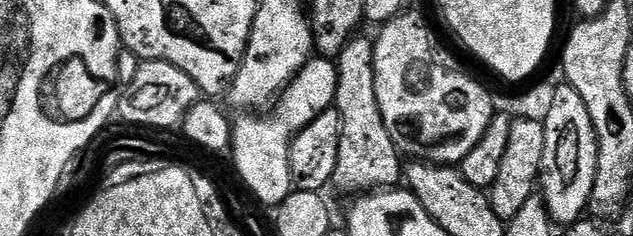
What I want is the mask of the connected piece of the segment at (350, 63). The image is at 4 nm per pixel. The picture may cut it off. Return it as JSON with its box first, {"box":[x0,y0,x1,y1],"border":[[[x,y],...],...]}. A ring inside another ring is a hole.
{"box":[332,35,402,195],"border":[[[356,35],[335,58],[338,87],[334,107],[340,116],[342,131],[338,143],[338,167],[332,176],[332,185],[344,193],[360,195],[365,191],[379,191],[396,187],[402,181],[402,154],[396,148],[386,123],[382,123],[382,111],[378,111],[378,99],[374,91],[373,38]]]}

